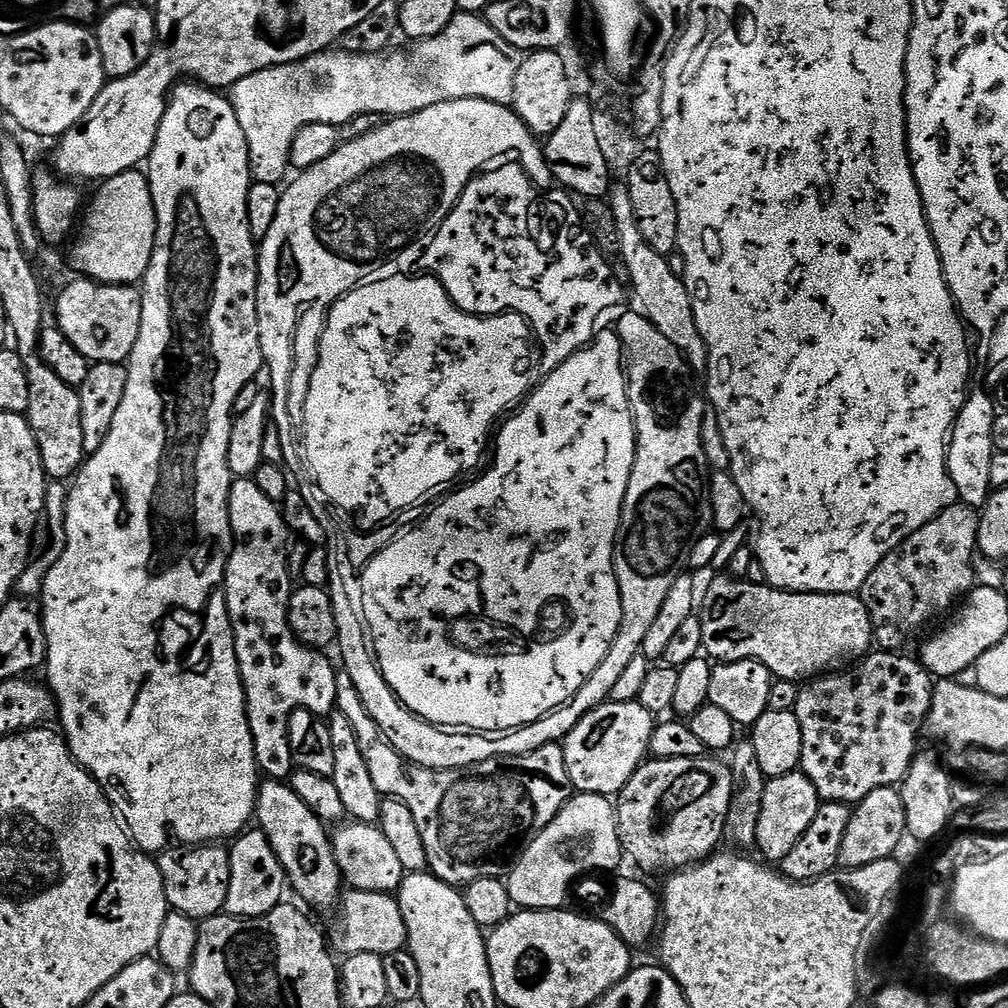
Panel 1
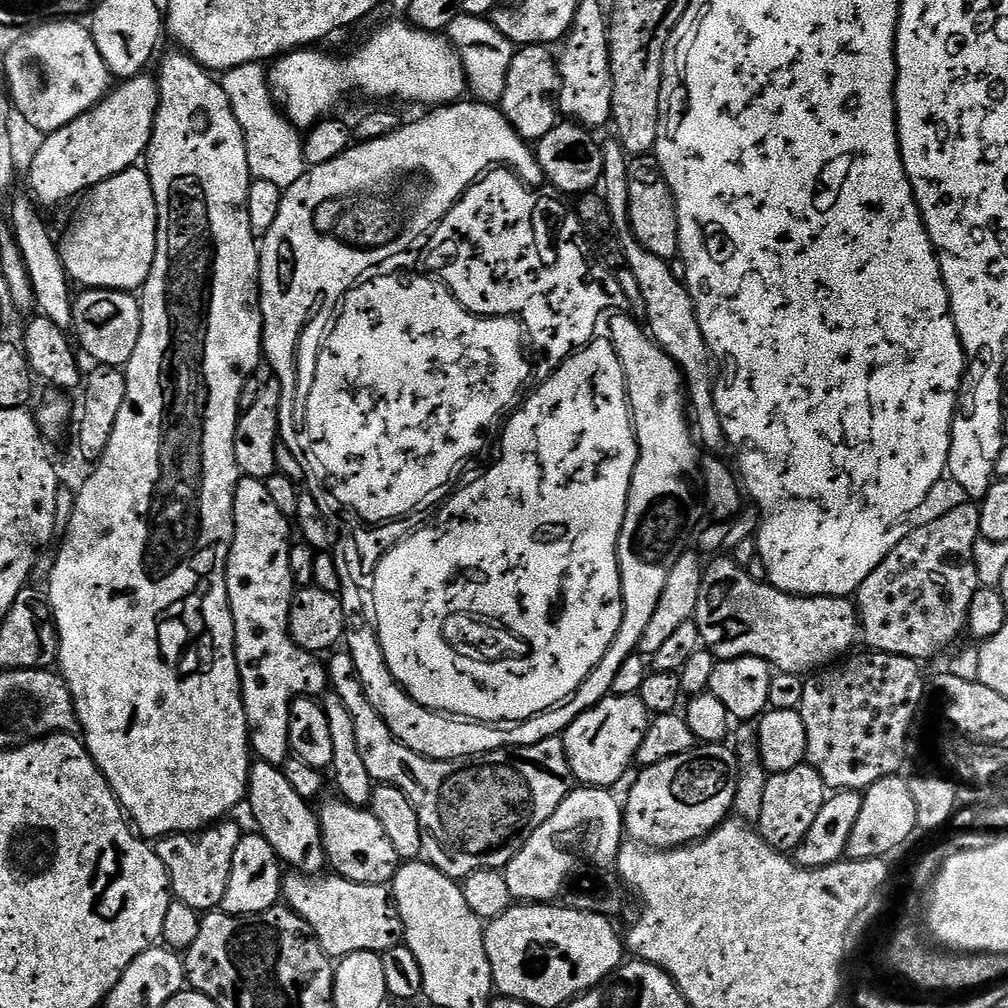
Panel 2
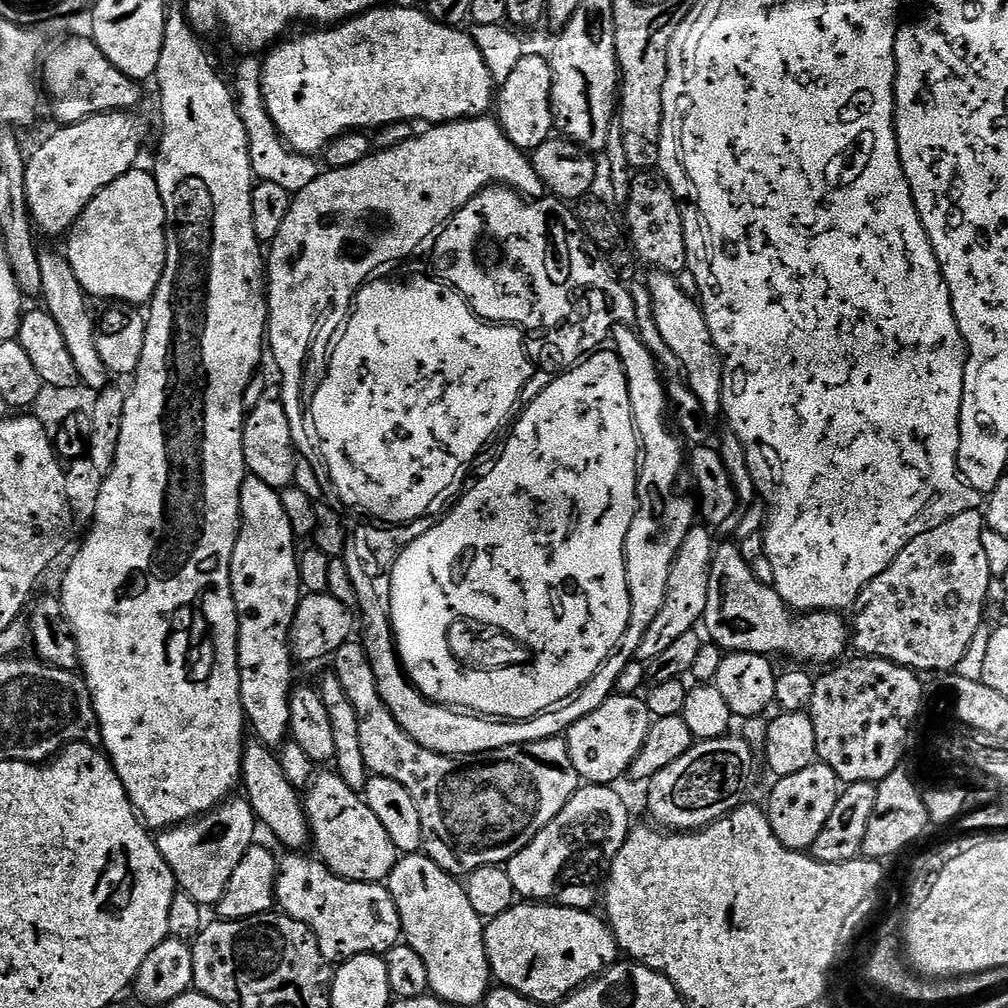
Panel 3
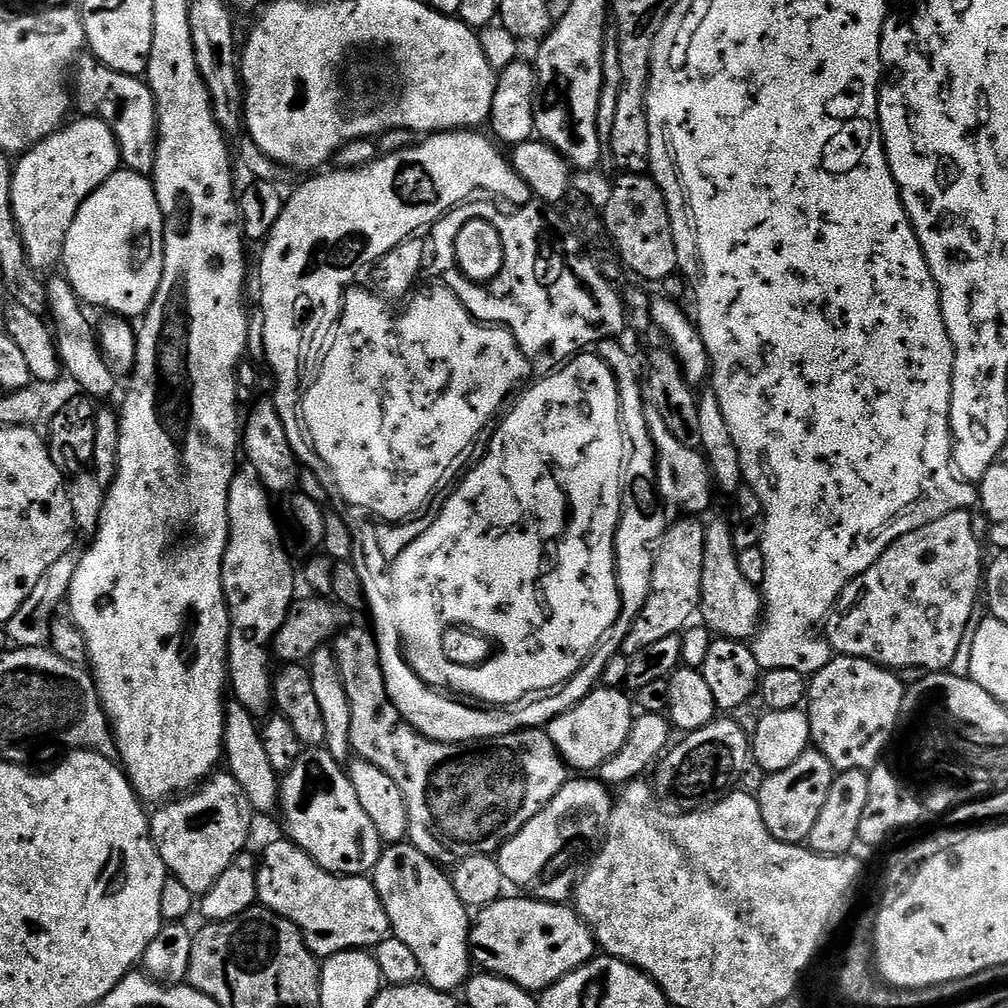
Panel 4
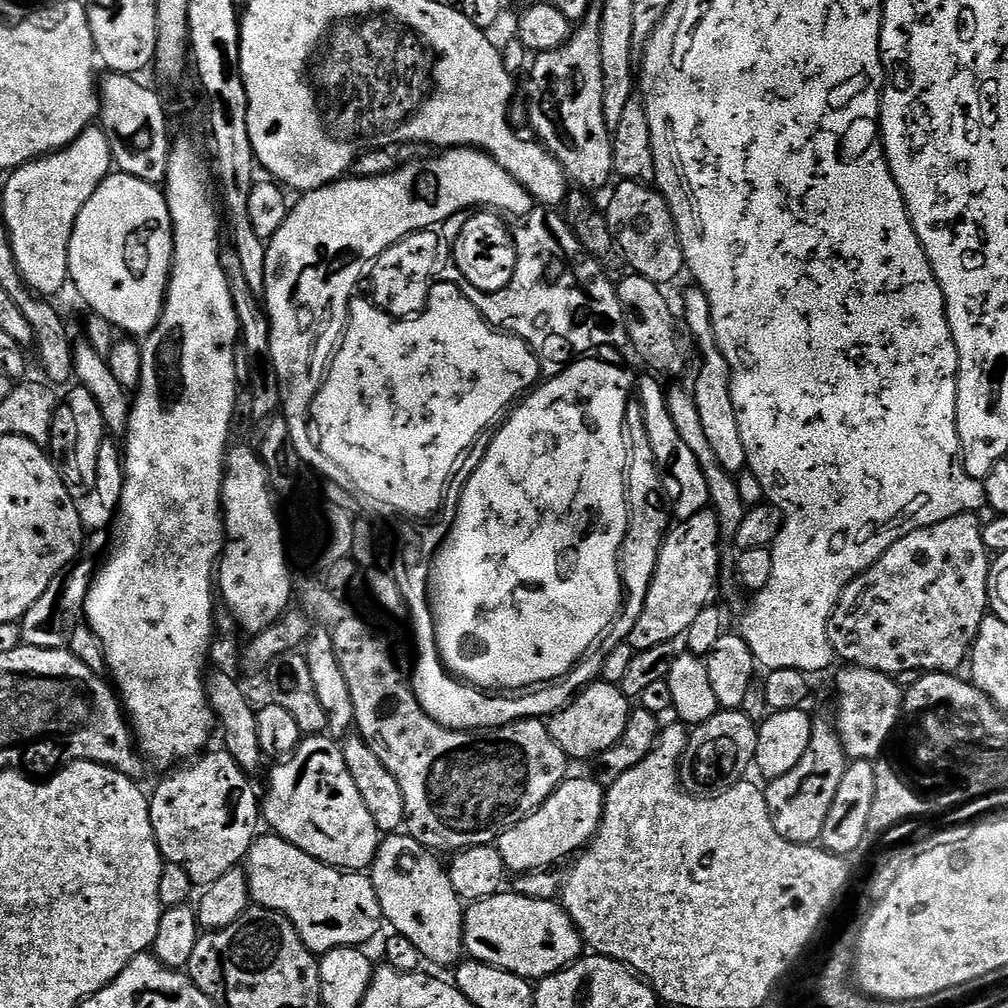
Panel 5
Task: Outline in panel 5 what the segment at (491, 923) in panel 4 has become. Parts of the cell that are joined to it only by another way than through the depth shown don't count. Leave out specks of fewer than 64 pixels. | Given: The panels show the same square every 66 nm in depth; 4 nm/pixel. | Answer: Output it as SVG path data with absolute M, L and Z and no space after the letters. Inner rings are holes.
M501 890L495 896L467 905L464 914L464 952L481 964L510 970L510 974L518 974L527 980L539 982L575 964L582 956L580 948L582 949L580 932L556 900L535 900L511 890Z

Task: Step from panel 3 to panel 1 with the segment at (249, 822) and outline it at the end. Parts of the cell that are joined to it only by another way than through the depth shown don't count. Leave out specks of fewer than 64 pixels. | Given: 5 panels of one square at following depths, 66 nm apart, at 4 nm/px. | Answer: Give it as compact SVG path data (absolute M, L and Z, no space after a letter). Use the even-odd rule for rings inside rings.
M216 842L199 846L169 846L159 853L158 863L171 911L186 914L186 918L197 922L224 912L226 894L230 894L230 851L227 847Z

